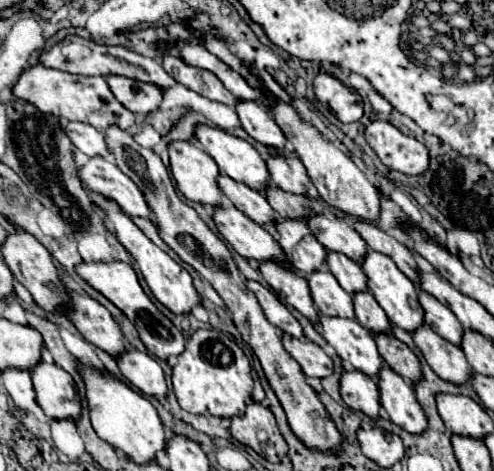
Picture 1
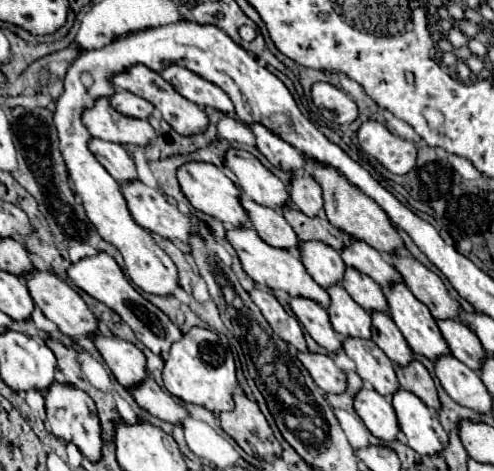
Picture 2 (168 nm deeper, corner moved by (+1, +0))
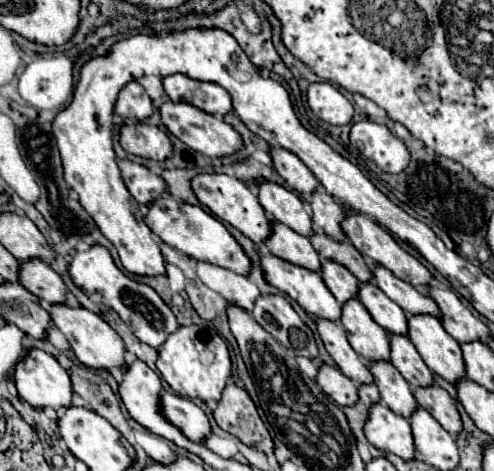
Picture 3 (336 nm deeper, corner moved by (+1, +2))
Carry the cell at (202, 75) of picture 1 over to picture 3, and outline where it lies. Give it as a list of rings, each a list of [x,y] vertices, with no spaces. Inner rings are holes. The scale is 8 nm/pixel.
[[[169,75],[163,79],[163,87],[173,103],[191,103],[211,115],[227,115],[233,109],[231,95],[217,83],[193,81],[187,75]]]

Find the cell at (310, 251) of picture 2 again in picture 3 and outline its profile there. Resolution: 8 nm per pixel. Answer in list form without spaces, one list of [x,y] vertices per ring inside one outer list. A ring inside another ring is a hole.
[[[323,261],[321,277],[339,303],[347,303],[349,299],[355,299],[359,295],[359,281],[355,279],[355,275],[335,261]]]

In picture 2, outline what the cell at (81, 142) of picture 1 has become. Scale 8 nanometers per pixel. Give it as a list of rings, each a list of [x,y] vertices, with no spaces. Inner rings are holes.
[[[89,139],[89,151],[95,155],[95,159],[109,171],[111,177],[117,181],[131,181],[137,179],[135,173],[135,163],[127,149],[119,143],[103,141],[103,139]]]

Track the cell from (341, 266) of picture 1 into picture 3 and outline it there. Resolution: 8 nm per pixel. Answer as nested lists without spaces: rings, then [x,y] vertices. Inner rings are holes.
[[[361,283],[359,301],[367,307],[371,317],[391,335],[409,333],[405,311],[395,301],[387,299],[387,295],[383,291],[379,291],[379,287],[375,287],[373,283]]]

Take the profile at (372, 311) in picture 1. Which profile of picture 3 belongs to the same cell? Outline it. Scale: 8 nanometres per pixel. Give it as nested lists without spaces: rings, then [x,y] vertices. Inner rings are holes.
[[[391,335],[391,363],[411,383],[411,387],[431,387],[435,383],[433,373],[409,337]]]

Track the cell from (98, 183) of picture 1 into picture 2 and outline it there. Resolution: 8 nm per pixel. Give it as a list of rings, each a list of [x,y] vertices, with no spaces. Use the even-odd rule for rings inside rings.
[[[137,179],[123,181],[121,193],[133,219],[147,231],[155,231],[167,239],[179,239],[181,243],[187,243],[191,231],[199,231],[197,225],[193,225],[175,205],[167,203],[159,191],[143,185]]]

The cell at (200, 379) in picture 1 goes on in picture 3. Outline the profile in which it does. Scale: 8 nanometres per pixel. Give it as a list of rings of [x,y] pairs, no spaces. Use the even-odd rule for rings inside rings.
[[[187,325],[179,327],[175,333],[167,337],[167,341],[159,347],[157,369],[161,377],[183,397],[199,397],[203,401],[219,401],[227,379],[231,377],[231,359],[225,341],[217,335],[213,327],[203,325]]]

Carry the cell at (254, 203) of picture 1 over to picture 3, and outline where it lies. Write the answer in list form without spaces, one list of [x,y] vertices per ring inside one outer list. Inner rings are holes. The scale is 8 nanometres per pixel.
[[[273,223],[273,233],[265,241],[265,247],[269,249],[269,253],[273,253],[275,257],[279,257],[283,261],[289,261],[289,263],[305,267],[309,271],[321,273],[319,253],[313,249],[311,241],[307,237],[291,231],[283,223]]]

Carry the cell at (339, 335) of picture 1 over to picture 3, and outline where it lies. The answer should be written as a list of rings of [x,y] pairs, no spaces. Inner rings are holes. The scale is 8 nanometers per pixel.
[[[385,361],[373,363],[369,369],[375,377],[381,399],[387,403],[387,407],[393,413],[409,419],[417,411],[419,405],[413,397],[411,385],[403,379],[403,375],[391,363],[385,363]]]

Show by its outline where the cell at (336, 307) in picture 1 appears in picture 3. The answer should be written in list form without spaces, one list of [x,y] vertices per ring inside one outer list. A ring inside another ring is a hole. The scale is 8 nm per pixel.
[[[359,299],[343,305],[341,325],[349,337],[351,347],[367,359],[367,363],[389,361],[389,333],[379,327]]]

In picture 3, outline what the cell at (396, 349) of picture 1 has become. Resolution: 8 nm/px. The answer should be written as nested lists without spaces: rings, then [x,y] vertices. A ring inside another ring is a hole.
[[[439,385],[435,387],[419,387],[415,389],[415,399],[419,407],[423,407],[427,413],[431,413],[433,419],[441,423],[445,431],[449,431],[453,437],[457,437],[463,431],[463,423],[457,411],[457,401],[451,399],[451,395],[441,389]]]

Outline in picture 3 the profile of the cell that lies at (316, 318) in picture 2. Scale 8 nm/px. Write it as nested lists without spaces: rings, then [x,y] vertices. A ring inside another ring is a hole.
[[[317,319],[317,329],[319,329],[319,335],[323,339],[327,353],[333,357],[339,371],[343,371],[351,381],[355,381],[359,385],[373,383],[373,375],[371,375],[369,367],[361,361],[361,357],[349,345],[347,333],[343,331],[341,323]]]

